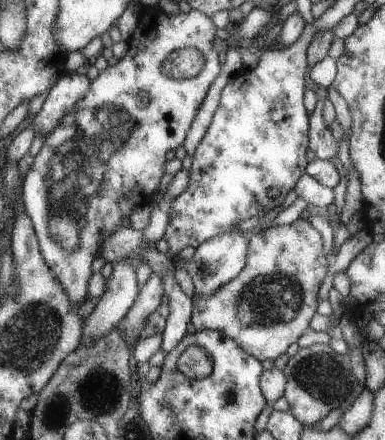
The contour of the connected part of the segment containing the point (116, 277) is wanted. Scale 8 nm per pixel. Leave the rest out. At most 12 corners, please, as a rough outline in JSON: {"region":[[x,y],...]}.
{"region":[[129,257],[113,265],[81,345],[128,315],[141,287]]}

